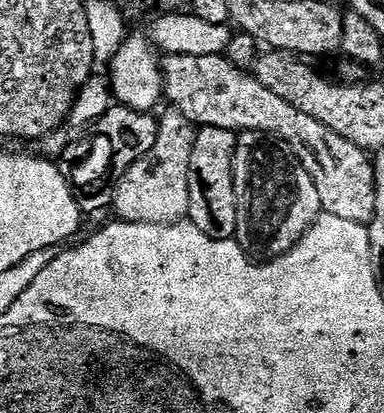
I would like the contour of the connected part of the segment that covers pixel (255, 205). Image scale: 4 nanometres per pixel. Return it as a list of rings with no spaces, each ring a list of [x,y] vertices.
[[[244,131],[235,140],[233,185],[237,197],[234,240],[255,261],[270,261],[292,251],[323,211],[317,197],[317,185],[313,185],[313,177],[309,177],[309,173],[305,173],[305,169],[278,142],[268,141],[257,131]]]

